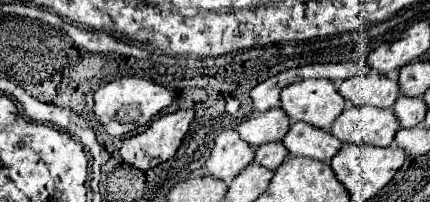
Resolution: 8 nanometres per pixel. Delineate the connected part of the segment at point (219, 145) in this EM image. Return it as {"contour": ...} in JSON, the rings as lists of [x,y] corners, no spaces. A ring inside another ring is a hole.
{"contour":[[[225,129],[215,139],[211,157],[207,159],[207,169],[211,175],[229,183],[253,161],[253,149],[247,141],[239,137],[235,129]]]}

